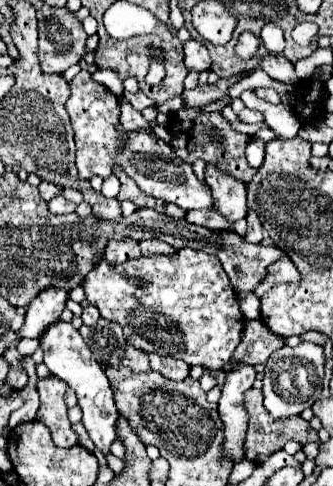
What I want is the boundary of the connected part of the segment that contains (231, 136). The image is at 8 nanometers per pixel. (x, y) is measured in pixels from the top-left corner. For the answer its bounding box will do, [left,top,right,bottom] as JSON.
[171,109,255,183]

